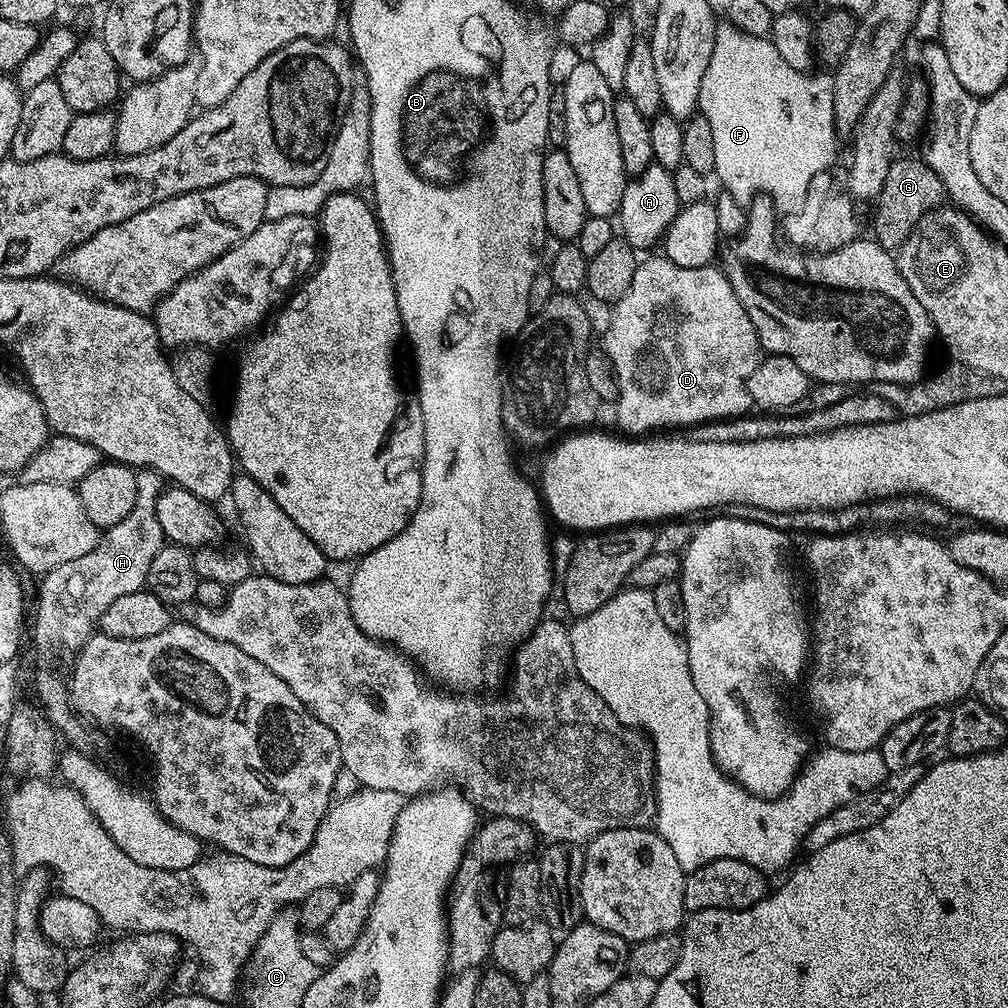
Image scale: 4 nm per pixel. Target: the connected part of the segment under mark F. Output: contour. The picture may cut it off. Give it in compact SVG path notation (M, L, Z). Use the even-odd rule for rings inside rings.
M731 22L717 23L714 54L710 54L710 66L702 74L698 112L710 122L714 134L715 179L724 183L723 191L740 205L747 206L763 194L781 213L797 212L806 202L814 174L822 174L837 163L832 76L815 76L789 66L767 35L752 36Z

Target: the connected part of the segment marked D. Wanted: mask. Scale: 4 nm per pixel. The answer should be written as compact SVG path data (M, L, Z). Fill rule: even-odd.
M667 258L660 260L641 259L636 266L634 282L630 282L630 290L622 294L622 298L611 305L612 317L608 320L608 329L604 332L604 344L602 351L608 356L612 363L612 369L616 375L617 397L614 401L616 407L616 420L625 428L628 434L648 434L651 428L676 428L679 424L695 426L705 422L715 422L725 418L735 418L745 415L749 411L750 401L748 398L748 379L750 374L760 365L762 349L760 339L746 314L742 310L742 302L738 302L738 294L730 286L728 277L724 275L719 267L709 266L707 268L687 268L670 262Z

